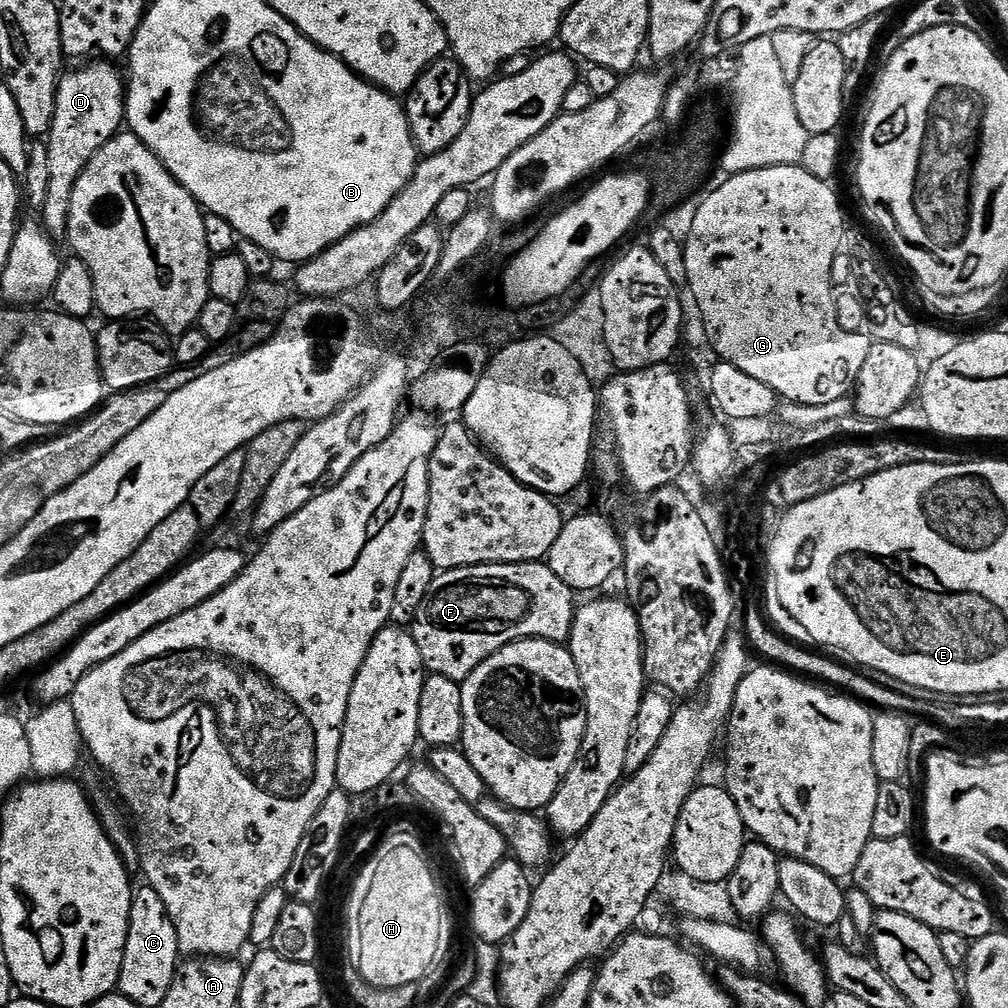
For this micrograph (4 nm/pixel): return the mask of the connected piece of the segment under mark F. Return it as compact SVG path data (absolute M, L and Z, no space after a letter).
M533 562L531 564L479 564L469 568L455 568L449 572L440 572L434 578L434 582L428 591L428 597L422 602L416 619L410 625L410 631L418 642L418 650L424 659L424 667L429 673L445 676L457 682L463 682L482 661L490 658L498 650L505 648L507 644L513 644L515 640L567 641L572 635L572 624L576 620L576 610L578 607L577 601L574 602L572 599L574 599L572 589L568 588L566 582L562 582L562 578L558 578L558 574L554 574L554 570L550 570L547 563L544 562Z

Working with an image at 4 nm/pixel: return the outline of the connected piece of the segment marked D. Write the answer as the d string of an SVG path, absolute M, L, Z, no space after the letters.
M88 62L83 66L76 66L73 72L65 71L63 75L61 75L58 94L56 95L56 114L54 116L52 128L49 130L46 137L51 176L46 202L42 209L42 223L48 232L56 238L59 238L59 236L63 237L68 231L70 198L74 194L76 180L81 172L84 171L85 166L90 162L90 158L94 158L94 154L98 154L98 150L102 150L102 146L106 146L106 142L121 131L122 125L126 120L125 77L123 75L120 77L119 70L112 65L115 63L92 63L96 62Z

